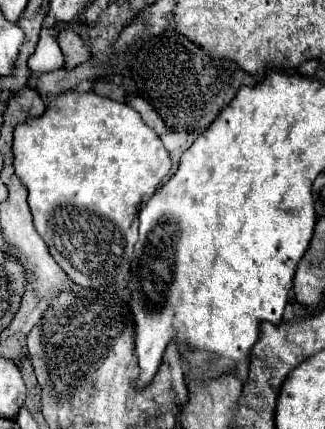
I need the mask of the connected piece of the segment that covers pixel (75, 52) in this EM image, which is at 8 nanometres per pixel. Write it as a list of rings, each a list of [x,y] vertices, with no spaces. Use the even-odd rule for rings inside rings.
[[[61,30],[57,42],[65,56],[65,68],[75,68],[91,58],[91,50],[87,48],[85,40],[73,30]]]

